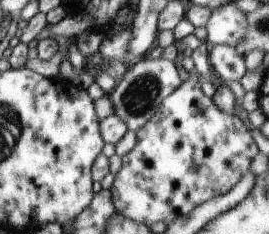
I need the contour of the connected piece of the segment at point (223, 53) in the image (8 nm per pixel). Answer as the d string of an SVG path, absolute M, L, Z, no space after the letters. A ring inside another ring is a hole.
M225 44L210 46L209 61L214 75L222 82L240 82L247 70L244 62L244 54L240 49Z

